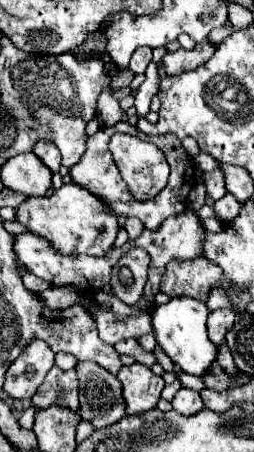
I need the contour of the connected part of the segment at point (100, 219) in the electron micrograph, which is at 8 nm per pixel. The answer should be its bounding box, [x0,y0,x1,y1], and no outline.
[18,183,118,257]

